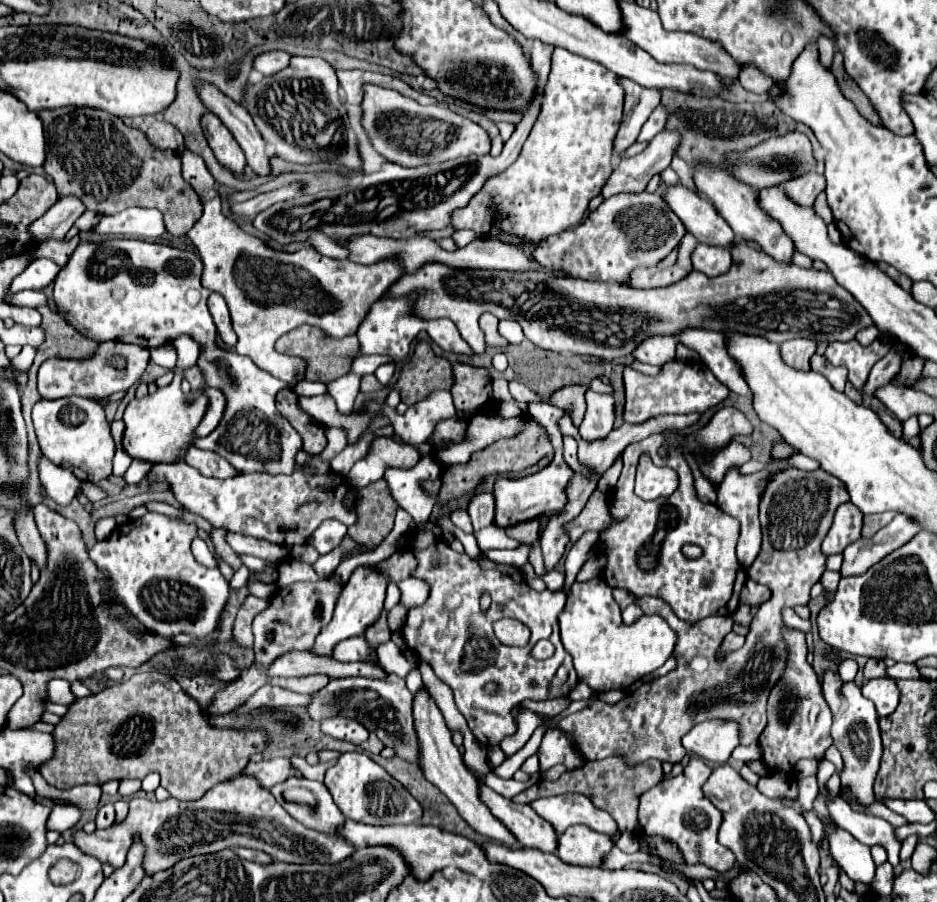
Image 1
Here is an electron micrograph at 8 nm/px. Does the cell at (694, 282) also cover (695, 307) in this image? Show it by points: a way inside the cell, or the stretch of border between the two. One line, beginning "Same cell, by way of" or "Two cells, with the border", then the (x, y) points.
Same cell, by way of (696, 295)

